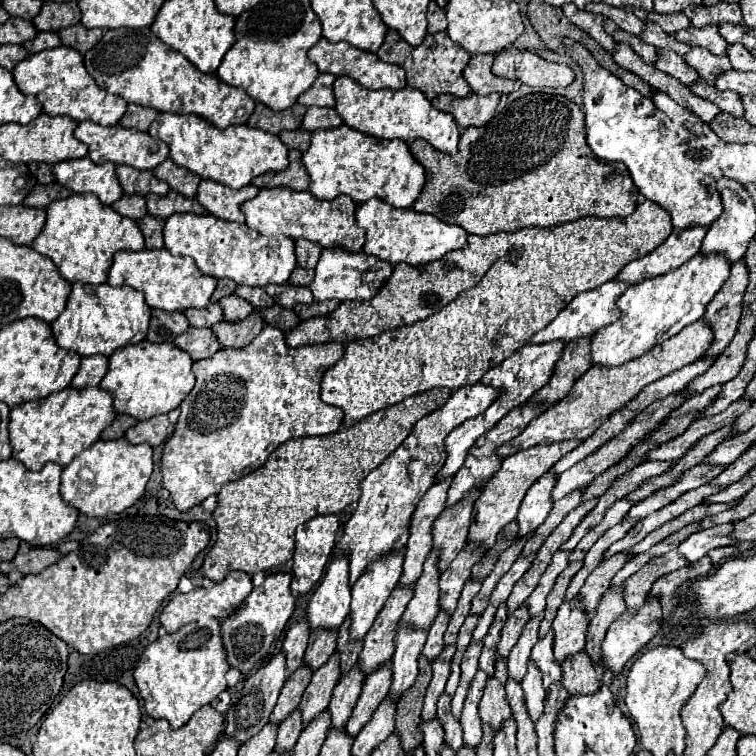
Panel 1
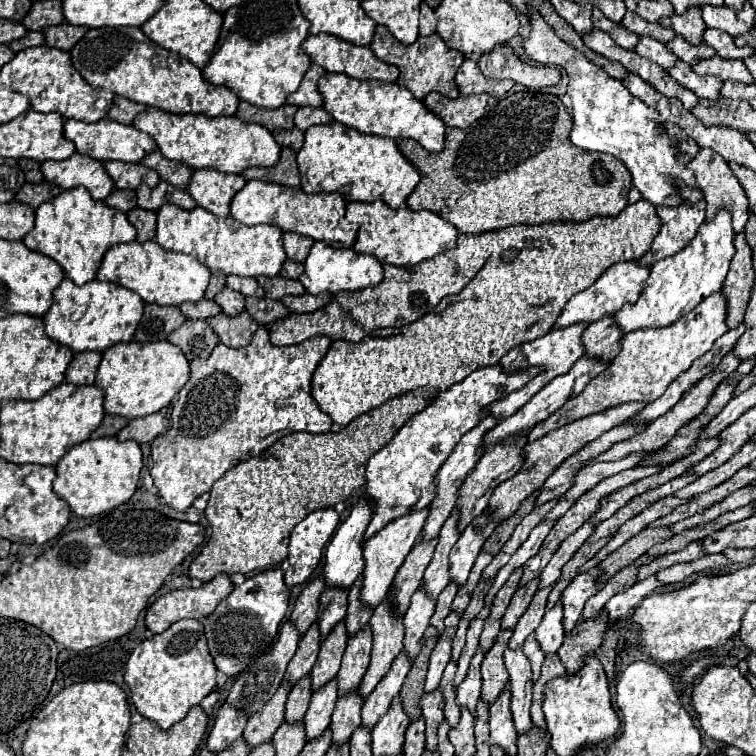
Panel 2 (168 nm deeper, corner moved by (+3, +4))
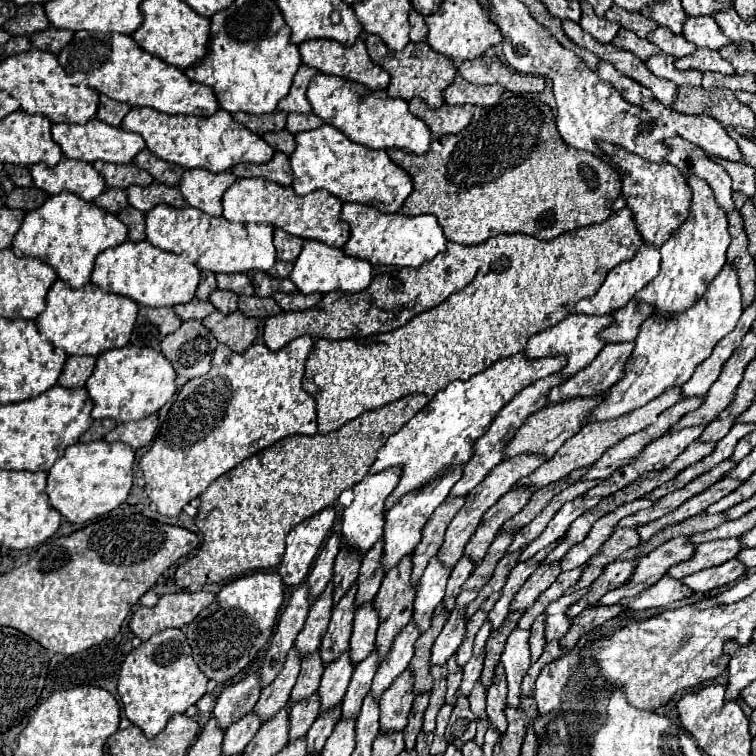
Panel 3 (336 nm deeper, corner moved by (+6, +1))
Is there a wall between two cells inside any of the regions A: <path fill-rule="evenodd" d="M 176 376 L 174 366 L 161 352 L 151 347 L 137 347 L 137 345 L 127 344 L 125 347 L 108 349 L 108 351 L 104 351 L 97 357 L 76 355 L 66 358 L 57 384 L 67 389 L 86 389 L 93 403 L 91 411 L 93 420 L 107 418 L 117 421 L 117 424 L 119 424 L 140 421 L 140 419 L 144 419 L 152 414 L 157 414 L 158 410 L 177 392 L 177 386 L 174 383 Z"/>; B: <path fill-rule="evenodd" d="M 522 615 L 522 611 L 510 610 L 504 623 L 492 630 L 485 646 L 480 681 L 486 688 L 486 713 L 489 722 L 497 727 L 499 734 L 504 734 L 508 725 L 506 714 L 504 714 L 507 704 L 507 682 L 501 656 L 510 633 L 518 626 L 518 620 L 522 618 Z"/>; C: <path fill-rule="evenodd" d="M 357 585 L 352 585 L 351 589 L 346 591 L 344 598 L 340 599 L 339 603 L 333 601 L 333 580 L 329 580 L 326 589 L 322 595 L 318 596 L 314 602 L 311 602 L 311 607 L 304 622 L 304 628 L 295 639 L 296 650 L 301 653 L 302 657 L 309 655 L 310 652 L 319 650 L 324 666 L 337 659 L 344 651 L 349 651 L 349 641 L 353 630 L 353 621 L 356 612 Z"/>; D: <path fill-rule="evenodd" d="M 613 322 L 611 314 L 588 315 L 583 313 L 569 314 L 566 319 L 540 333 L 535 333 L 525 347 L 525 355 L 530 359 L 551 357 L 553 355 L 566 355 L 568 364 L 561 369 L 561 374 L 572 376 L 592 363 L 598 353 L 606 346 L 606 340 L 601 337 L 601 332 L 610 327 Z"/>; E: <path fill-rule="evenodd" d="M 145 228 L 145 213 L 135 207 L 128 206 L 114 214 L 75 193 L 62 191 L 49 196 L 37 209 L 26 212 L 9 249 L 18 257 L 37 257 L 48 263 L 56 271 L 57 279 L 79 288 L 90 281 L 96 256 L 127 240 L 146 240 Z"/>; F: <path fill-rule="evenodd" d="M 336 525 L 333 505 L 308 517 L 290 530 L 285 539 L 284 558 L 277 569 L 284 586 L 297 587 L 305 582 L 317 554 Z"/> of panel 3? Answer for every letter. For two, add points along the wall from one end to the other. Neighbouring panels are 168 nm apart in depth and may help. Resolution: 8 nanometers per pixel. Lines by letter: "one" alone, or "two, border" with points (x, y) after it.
A: two, border (97, 357), (91, 372), (85, 380), (84, 387)
B: two, border (500, 662), (495, 666), (491, 682), (486, 688)
C: two, border (334, 604), (329, 623), (320, 640), (319, 649)
D: one
E: two, border (117, 214), (117, 218), (127, 229), (127, 239)
F: one

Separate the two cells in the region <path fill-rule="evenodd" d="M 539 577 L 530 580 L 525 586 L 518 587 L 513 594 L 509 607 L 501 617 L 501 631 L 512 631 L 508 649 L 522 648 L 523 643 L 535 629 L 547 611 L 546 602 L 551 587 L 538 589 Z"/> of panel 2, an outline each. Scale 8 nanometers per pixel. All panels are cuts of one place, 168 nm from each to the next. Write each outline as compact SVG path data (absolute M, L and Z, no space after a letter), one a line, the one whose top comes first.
M539 577L530 580L525 586L518 587L513 594L509 607L507 608L503 617L501 617L500 628L501 631L513 631L519 618L525 613L529 603L533 600L538 590Z
M551 587L538 589L533 600L529 603L529 607L525 613L519 618L517 625L512 631L509 639L508 649L515 650L522 648L523 643L530 634L534 634L535 629L539 627L539 623L547 611L546 602L548 595L551 593Z

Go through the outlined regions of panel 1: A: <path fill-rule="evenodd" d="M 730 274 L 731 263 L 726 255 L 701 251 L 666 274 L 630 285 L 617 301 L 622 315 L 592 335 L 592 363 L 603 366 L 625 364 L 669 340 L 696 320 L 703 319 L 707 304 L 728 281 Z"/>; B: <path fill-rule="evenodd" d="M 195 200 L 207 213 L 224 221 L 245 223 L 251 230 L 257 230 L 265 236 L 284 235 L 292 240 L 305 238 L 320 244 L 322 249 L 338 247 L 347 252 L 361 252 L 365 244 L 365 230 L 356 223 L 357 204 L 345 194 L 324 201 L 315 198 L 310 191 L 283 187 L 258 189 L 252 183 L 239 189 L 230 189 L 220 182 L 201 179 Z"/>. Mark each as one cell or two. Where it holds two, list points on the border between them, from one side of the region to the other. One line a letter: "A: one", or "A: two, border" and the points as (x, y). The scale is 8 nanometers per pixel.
A: one
B: two, border (259, 189), (256, 194), (240, 206), (245, 222)

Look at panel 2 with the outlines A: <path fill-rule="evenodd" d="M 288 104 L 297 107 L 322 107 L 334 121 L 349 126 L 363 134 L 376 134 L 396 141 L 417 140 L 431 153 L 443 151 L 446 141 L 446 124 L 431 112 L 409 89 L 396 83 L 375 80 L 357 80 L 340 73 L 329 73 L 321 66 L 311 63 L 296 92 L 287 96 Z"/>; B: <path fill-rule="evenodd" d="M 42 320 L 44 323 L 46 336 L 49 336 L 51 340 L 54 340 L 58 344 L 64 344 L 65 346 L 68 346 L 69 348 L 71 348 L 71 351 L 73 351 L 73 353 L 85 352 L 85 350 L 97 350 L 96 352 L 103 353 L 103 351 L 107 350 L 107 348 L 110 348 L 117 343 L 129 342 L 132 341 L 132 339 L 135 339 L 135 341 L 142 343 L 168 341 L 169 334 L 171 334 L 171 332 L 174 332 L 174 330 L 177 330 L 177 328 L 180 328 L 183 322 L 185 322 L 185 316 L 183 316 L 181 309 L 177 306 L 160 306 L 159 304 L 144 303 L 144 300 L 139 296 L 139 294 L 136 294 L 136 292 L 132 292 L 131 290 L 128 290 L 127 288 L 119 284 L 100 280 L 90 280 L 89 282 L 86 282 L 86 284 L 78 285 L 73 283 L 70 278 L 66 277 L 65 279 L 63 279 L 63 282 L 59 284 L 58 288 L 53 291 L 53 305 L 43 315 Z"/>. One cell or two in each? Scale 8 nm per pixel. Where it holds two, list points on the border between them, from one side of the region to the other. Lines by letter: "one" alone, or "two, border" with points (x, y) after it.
A: two, border (326, 73), (317, 82), (318, 91), (323, 100), (322, 107)
B: two, border (145, 303), (143, 313), (133, 335), (134, 338)

